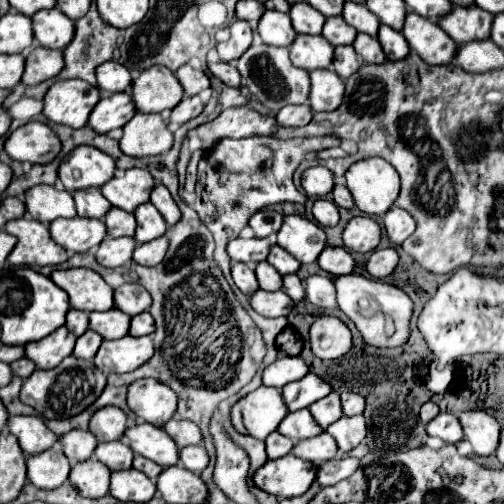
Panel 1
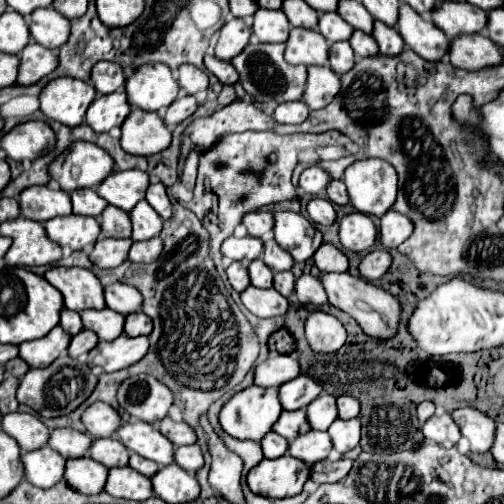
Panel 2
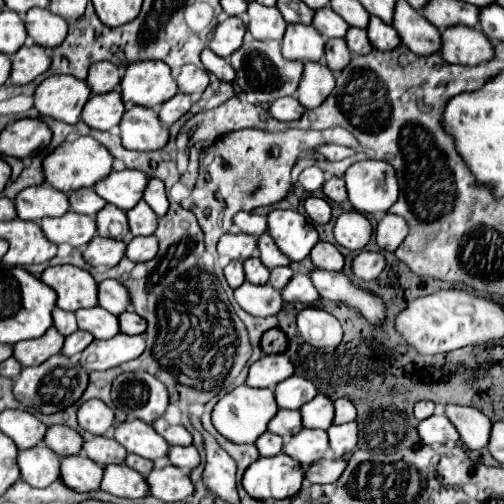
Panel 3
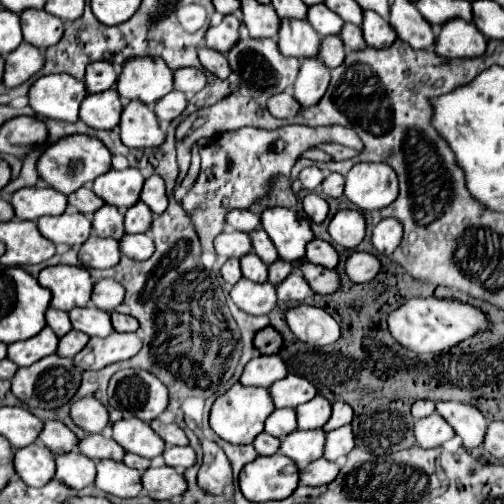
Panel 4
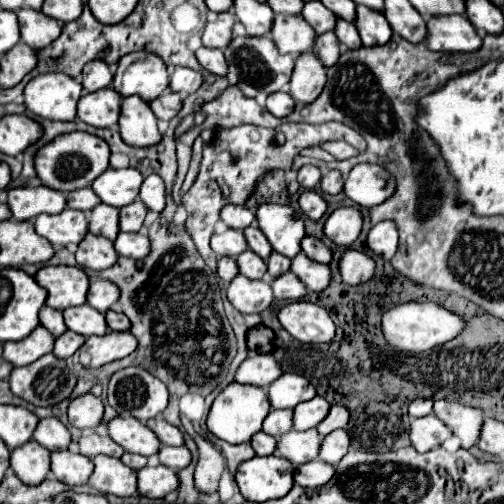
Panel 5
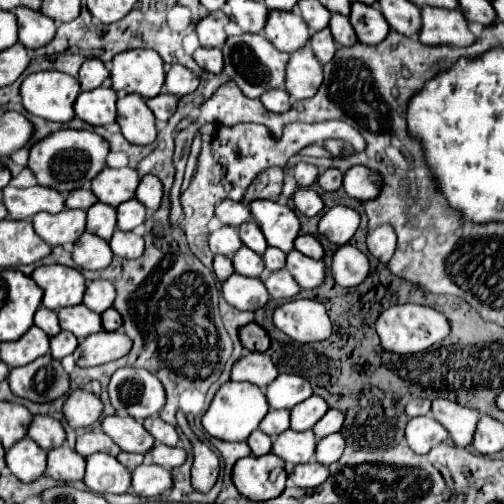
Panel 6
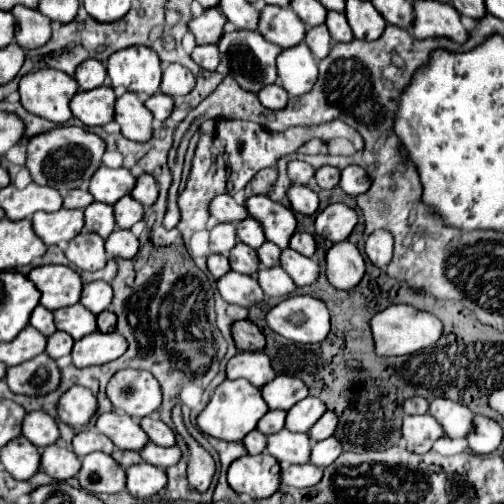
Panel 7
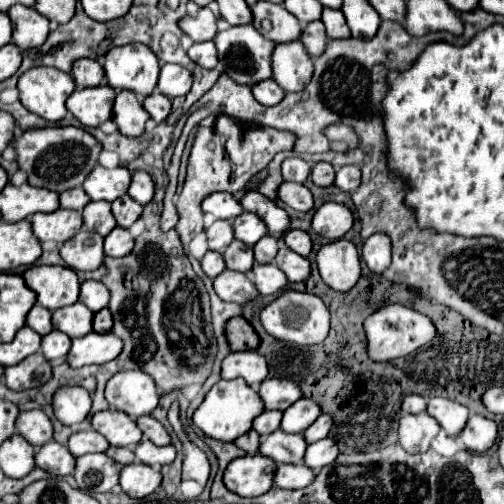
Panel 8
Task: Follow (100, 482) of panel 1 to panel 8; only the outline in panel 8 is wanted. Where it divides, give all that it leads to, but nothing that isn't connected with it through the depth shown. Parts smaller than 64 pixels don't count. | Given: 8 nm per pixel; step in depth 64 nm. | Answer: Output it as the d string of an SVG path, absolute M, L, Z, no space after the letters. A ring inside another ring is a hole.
M54 440L40 446L36 450L36 456L34 456L34 464L38 468L46 470L52 476L72 474L74 472L74 462L76 462L76 458L68 452L68 448L54 442Z

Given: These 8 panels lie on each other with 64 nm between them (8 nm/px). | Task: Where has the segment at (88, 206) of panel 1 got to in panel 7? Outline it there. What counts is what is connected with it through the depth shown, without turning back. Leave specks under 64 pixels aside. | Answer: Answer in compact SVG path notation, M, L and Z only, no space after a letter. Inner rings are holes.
M76 190L76 192L68 192L64 198L64 208L78 208L84 210L88 204L92 204L92 194L88 190Z

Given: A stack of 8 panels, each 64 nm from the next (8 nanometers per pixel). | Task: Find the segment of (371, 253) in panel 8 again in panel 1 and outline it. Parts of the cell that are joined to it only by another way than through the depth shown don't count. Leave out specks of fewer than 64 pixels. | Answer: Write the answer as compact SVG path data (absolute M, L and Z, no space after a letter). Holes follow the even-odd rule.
M392 206L384 216L384 228L386 228L386 236L388 236L390 244L400 246L414 232L416 222L412 220L412 216L408 212Z

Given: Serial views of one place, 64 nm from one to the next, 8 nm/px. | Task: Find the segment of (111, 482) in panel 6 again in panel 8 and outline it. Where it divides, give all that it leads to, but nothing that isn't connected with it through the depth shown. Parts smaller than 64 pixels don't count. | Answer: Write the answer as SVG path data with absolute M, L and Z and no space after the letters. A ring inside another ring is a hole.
M84 454L76 458L74 478L78 482L78 488L90 494L110 492L118 486L120 468L122 466L106 454Z

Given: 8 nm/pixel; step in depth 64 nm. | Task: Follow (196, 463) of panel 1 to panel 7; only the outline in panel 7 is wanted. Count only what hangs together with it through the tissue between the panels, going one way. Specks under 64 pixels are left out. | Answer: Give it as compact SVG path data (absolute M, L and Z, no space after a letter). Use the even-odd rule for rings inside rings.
M148 442L138 454L142 456L144 462L148 462L156 468L168 468L168 466L174 466L180 460L180 448L178 446L164 448L164 446L156 446L152 442Z

